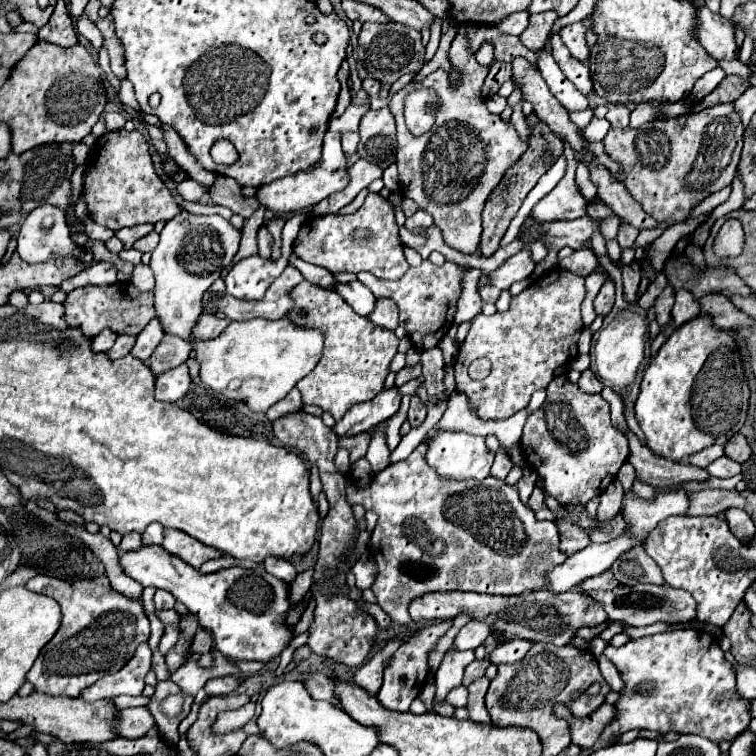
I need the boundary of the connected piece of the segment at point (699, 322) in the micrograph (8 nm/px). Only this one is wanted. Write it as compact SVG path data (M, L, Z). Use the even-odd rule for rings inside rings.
M707 313L697 315L671 333L645 369L641 391L635 401L635 417L647 437L647 447L655 455L681 461L683 457L689 457L715 443L725 445L725 439L731 439L743 427L749 409L749 383L741 361L741 349L743 337L739 337L735 331L717 329Z

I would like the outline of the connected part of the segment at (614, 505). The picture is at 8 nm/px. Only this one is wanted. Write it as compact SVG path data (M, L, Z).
M613 481L605 493L601 495L601 503L597 509L597 521L603 525L609 525L613 521L613 517L619 513L621 509L621 497L623 497L623 485L619 481Z

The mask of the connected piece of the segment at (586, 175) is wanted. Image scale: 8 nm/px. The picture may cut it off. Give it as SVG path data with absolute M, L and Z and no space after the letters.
M579 165L579 167L577 167L575 181L581 195L585 197L585 200L588 203L591 203L597 196L597 189L595 185L593 185L590 179L590 173L587 171L587 167L585 167L585 165Z

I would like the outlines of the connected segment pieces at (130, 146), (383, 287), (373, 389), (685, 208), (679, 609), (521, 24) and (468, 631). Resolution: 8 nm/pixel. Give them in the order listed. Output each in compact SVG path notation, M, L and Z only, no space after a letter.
M109 131L93 143L87 157L83 195L93 221L113 231L139 223L157 223L161 219L169 221L180 211L173 193L161 185L161 177L155 173L155 165L149 153L149 143L139 131Z
M423 259L423 263L419 267L409 269L397 281L383 281L383 279L377 279L375 275L365 273L365 271L359 273L357 279L367 289L371 289L371 293L375 297L393 299L399 307L399 321L407 329L413 347L429 349L429 347L435 347L437 341L453 325L453 317L457 311L455 305L457 305L457 299L461 295L461 273L463 273L463 267L457 263L447 261L445 265L437 267L429 259Z
M301 281L293 289L295 307L289 311L291 321L301 321L303 327L317 327L325 335L325 351L313 373L305 375L297 389L303 395L305 405L317 405L323 411L329 411L335 421L341 421L345 409L355 403L373 399L389 375L389 365L397 355L399 339L393 331L385 331L373 325L367 317L357 315L339 293L317 287L309 281Z
M721 103L715 107L707 107L695 115L687 113L675 119L655 119L641 125L639 129L611 129L605 135L603 143L605 151L623 165L623 173L613 177L629 189L629 193L643 207L643 211L657 221L671 219L673 223L681 223L701 199L731 185L743 147L743 123L733 103Z
M633 585L633 587L617 587L613 591L591 591L593 599L601 601L611 621L623 621L633 627L645 627L653 623L675 623L683 625L697 617L697 601L689 591L675 589L671 585Z
M527 11L515 12L503 19L503 23L497 23L497 29L507 35L519 36L527 27L527 17Z
M489 615L487 619L483 619L483 621L469 621L459 633L457 633L457 637L455 637L455 641L453 641L453 647L457 649L457 651L465 651L465 649L475 649L475 647L479 647L483 641L485 641L485 637L491 633L491 623L495 621L495 615Z

